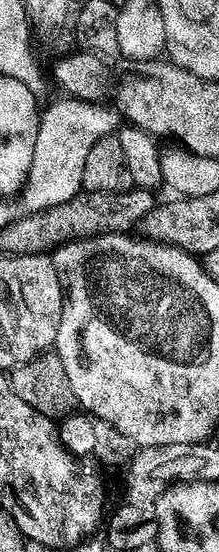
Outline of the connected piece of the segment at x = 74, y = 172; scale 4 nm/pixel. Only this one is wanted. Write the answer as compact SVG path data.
M69 96L59 97L59 102L54 102L50 107L41 111L38 119L38 131L36 132L36 148L32 148L32 164L30 170L26 173L26 184L20 190L22 196L22 206L26 214L36 214L41 210L56 208L56 204L64 204L72 200L72 196L82 193L82 181L84 180L84 159L88 156L92 144L104 136L114 134L114 114L112 111L104 108L105 106L81 102L79 98Z

